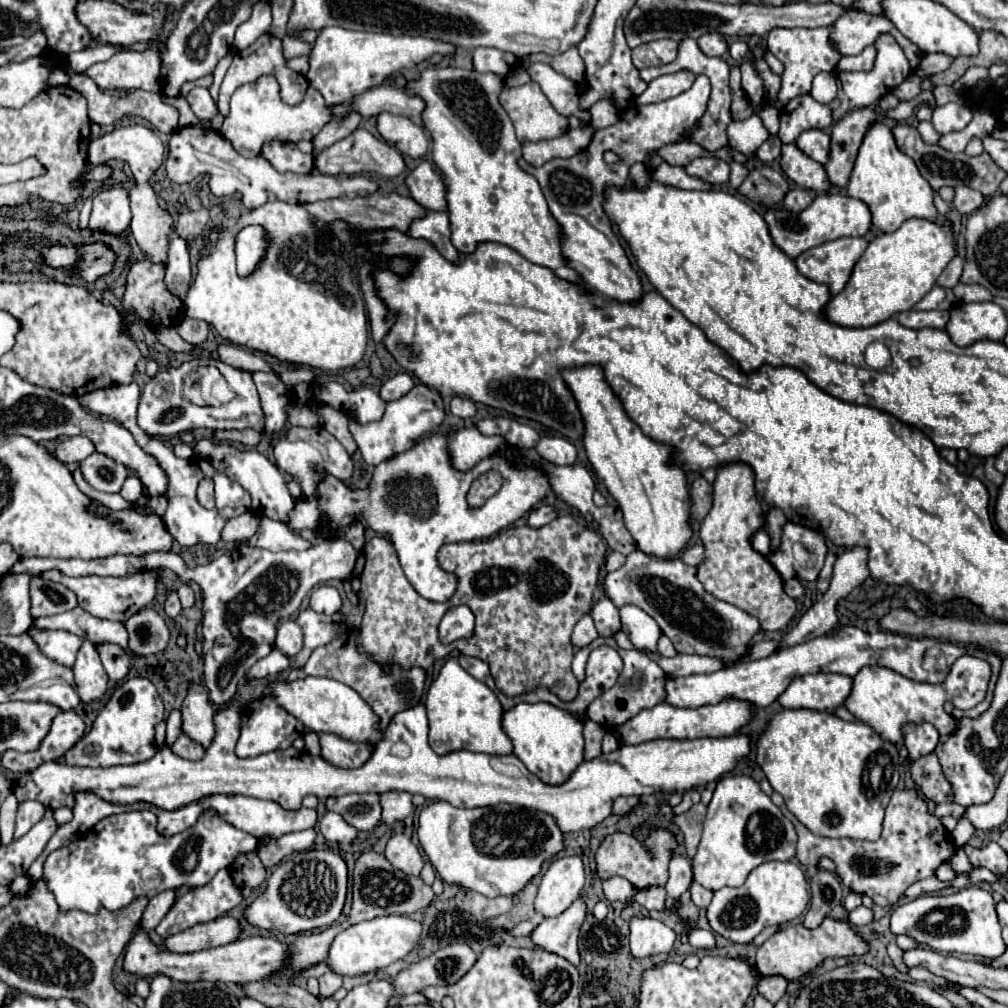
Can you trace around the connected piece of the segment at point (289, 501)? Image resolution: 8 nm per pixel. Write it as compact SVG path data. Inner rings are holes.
M209 439L197 441L197 445L195 445L195 455L203 457L203 459L209 459L215 469L219 469L221 473L225 473L225 475L231 477L233 481L237 481L241 487L245 487L245 489L251 493L253 511L255 511L257 515L265 515L265 517L269 517L269 519L289 523L289 515L291 515L291 511L295 509L297 499L289 493L283 473L281 473L281 471L277 469L277 465L271 463L265 455L261 455L261 453L255 451L255 449L239 449L239 447L227 445L227 443L213 445L213 441L209 441Z

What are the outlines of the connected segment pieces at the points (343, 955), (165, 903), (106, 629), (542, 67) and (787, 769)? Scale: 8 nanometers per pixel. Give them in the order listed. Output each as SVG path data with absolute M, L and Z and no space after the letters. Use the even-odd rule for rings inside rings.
M387 915L387 917L375 917L371 921L361 921L355 923L347 929L343 929L331 949L329 949L329 959L327 965L333 969L333 973L343 975L343 977L357 977L365 973L375 973L403 957L415 947L417 939L421 933L421 923L413 921L403 915Z
M167 889L167 891L159 893L157 897L149 899L149 905L143 911L141 927L133 935L133 939L129 941L127 951L125 951L125 961L123 961L123 971L125 973L133 973L133 975L139 975L139 977L165 975L171 981L179 981L179 983L197 983L197 981L213 981L215 983L215 981L221 981L221 983L243 985L243 983L251 983L251 981L261 981L261 979L269 977L271 973L275 973L277 969L283 967L283 963L287 959L287 945L277 941L277 939L265 939L265 937L237 939L237 941L221 945L221 947L203 949L203 951L187 953L187 955L169 953L169 951L159 949L151 941L149 931L155 929L157 923L167 915L171 905L175 903L175 897L177 897L175 889Z
M81 607L61 613L57 617L39 617L35 621L35 627L39 629L63 629L69 633L75 633L83 639L89 639L93 643L115 643L125 649L127 655L135 655L129 649L129 637L127 629L121 621L107 621L93 617L91 613L85 613Z
M531 63L527 67L527 73L535 83L539 83L541 91L547 95L551 105L561 115L575 115L581 121L589 121L589 113L579 109L579 87L569 77L557 73L547 63Z
M785 709L775 715L763 737L755 743L757 763L765 771L771 787L781 793L787 809L815 835L821 837L851 837L875 841L883 831L887 801L897 787L901 759L893 743L883 741L869 725L855 721L847 723L831 713L809 709Z

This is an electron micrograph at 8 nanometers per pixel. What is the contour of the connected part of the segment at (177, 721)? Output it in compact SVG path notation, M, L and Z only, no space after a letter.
M171 711L167 717L167 745L171 745L181 735L181 711Z

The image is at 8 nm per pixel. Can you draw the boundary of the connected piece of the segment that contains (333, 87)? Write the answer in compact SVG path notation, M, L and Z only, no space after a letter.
M329 27L319 31L319 37L309 55L311 69L307 73L307 79L311 87L315 87L323 95L333 119L317 133L317 137L313 137L315 153L345 139L359 127L361 115L351 107L353 97L383 85L389 77L393 77L393 73L399 73L401 69L407 67L415 67L417 63L427 61L435 53L455 55L455 51L457 47L453 43L429 37L411 37L411 35L395 37L389 33L365 33L341 27Z

